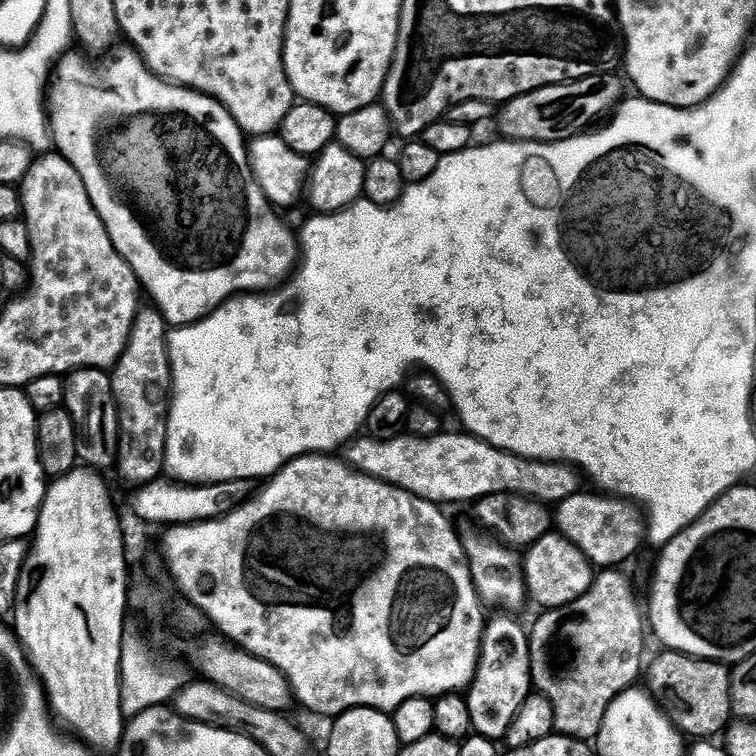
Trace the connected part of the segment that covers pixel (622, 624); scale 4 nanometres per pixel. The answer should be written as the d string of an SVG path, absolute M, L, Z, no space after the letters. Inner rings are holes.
M604 570L593 579L590 590L586 590L584 594L574 602L570 602L561 608L550 608L541 611L540 617L536 620L536 625L531 625L530 635L528 637L528 649L530 650L530 662L532 663L532 682L535 691L539 695L545 696L550 702L550 706L554 706L554 726L556 732L561 736L573 736L575 740L585 742L595 741L596 736L600 732L602 726L602 718L606 714L606 710L610 706L610 702L618 695L619 692L627 692L629 688L637 683L636 680L641 679L642 665L644 660L644 632L646 636L646 616L642 611L642 604L636 601L636 596L632 593L632 584L623 576L620 570Z

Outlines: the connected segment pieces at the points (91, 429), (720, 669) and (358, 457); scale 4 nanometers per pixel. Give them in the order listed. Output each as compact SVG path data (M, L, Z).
M79 368L67 377L66 385L66 411L76 423L79 463L93 470L115 469L118 464L118 445L122 440L122 429L111 375L103 368Z
M660 650L660 653L647 665L647 691L659 704L665 716L685 737L716 738L729 727L733 719L732 710L732 673L729 665L719 660L700 660L681 652Z
M444 430L438 436L401 434L389 440L375 440L373 436L364 434L347 445L346 460L357 472L378 478L423 500L430 500L437 506L456 504L459 500L475 502L484 496L493 496L503 492L509 492L515 496L529 496L531 500L539 500L542 504L555 506L581 491L581 477L577 469L567 464L550 460L527 460L521 456L515 456L513 452L504 452L500 448L490 446L485 440L479 440L477 436L463 435L459 436L456 432Z

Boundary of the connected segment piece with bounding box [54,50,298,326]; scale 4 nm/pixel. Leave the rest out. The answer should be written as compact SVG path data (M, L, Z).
M127 51L100 73L96 73L80 56L68 54L59 61L60 101L56 104L56 116L54 112L54 140L58 148L60 144L59 151L70 163L80 160L76 154L82 154L82 150L86 146L90 148L92 144L92 150L88 150L92 152L92 188L88 193L114 246L120 251L122 258L126 258L143 289L152 294L155 307L160 309L169 325L196 324L233 296L259 294L265 290L275 289L281 282L287 281L298 264L298 236L280 221L281 213L260 189L260 181L254 175L254 168L248 165L248 152L244 149L245 133L240 131L229 112L216 100L195 92L192 88L181 88L179 84L170 84L160 79L148 69L148 65L135 51Z

